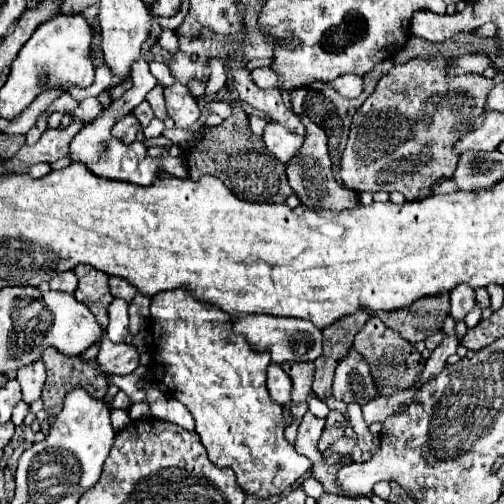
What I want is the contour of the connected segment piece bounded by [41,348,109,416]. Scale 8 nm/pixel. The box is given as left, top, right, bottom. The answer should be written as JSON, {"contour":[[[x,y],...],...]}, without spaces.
{"contour":[[[47,348],[43,352],[43,364],[47,370],[47,380],[41,398],[49,416],[59,414],[65,394],[73,388],[83,388],[89,396],[99,400],[105,398],[109,382],[95,370],[95,362],[85,364],[81,358],[67,358],[57,350]]]}

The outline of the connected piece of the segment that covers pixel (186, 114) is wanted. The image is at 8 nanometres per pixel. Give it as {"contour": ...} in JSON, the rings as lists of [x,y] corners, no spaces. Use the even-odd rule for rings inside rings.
{"contour":[[[179,82],[165,86],[163,96],[165,96],[167,114],[169,114],[169,118],[173,118],[177,128],[191,128],[199,120],[201,110],[187,86],[183,86]]]}

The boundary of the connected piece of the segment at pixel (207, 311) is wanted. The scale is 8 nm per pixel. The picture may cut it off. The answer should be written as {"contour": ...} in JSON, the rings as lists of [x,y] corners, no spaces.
{"contour":[[[177,288],[177,290],[171,290],[171,292],[159,292],[155,298],[151,298],[151,318],[149,318],[149,326],[152,332],[152,336],[155,342],[155,354],[153,354],[153,380],[165,388],[169,388],[167,392],[177,398],[181,404],[187,406],[187,410],[193,414],[195,418],[195,432],[201,436],[201,442],[209,454],[209,460],[217,466],[217,468],[231,468],[237,476],[237,484],[241,486],[241,490],[245,494],[251,494],[255,496],[257,500],[265,500],[269,496],[277,496],[277,494],[283,494],[287,490],[291,490],[301,478],[303,474],[311,468],[311,462],[309,458],[303,458],[301,454],[295,452],[295,446],[291,442],[285,440],[285,418],[283,418],[283,406],[277,404],[269,392],[267,392],[267,386],[265,386],[265,374],[267,374],[267,366],[271,364],[271,356],[267,350],[263,352],[257,352],[257,350],[251,350],[249,342],[241,336],[241,334],[235,334],[233,332],[233,326],[231,326],[231,316],[223,310],[219,310],[217,306],[211,306],[207,302],[201,302],[197,300],[187,288]]]}

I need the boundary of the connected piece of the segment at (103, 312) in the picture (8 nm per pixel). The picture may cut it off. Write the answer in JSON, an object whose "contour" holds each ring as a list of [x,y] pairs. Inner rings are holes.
{"contour":[[[83,264],[77,266],[73,272],[79,278],[75,298],[89,306],[101,328],[107,328],[107,306],[113,298],[109,294],[109,276],[105,276],[101,270]]]}

